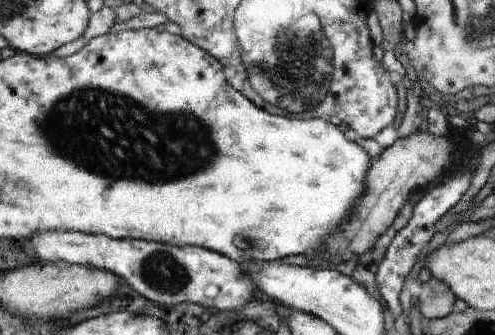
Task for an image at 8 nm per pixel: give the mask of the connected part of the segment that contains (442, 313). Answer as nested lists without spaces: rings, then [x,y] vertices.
[[[424,277],[422,294],[419,295],[421,314],[427,319],[442,319],[453,313],[456,296],[446,282],[435,277]]]

